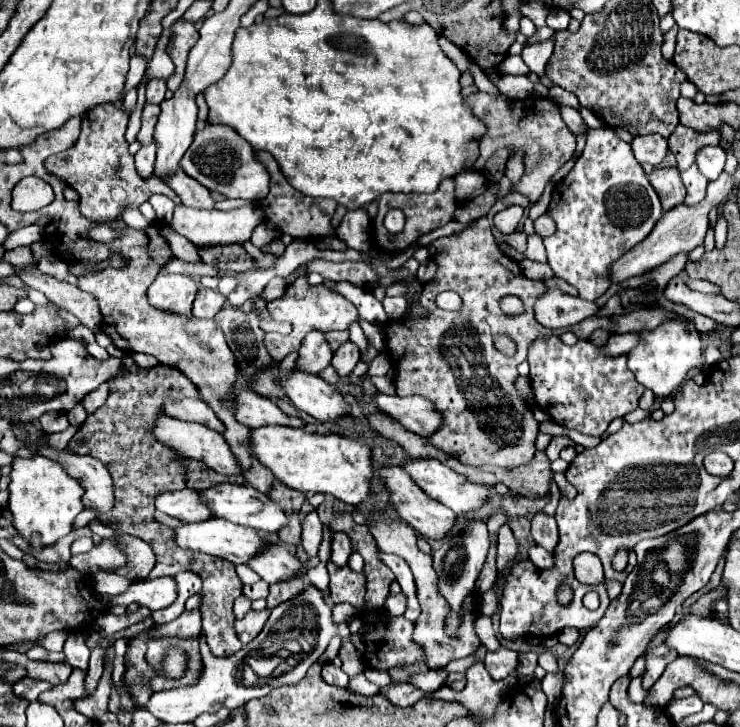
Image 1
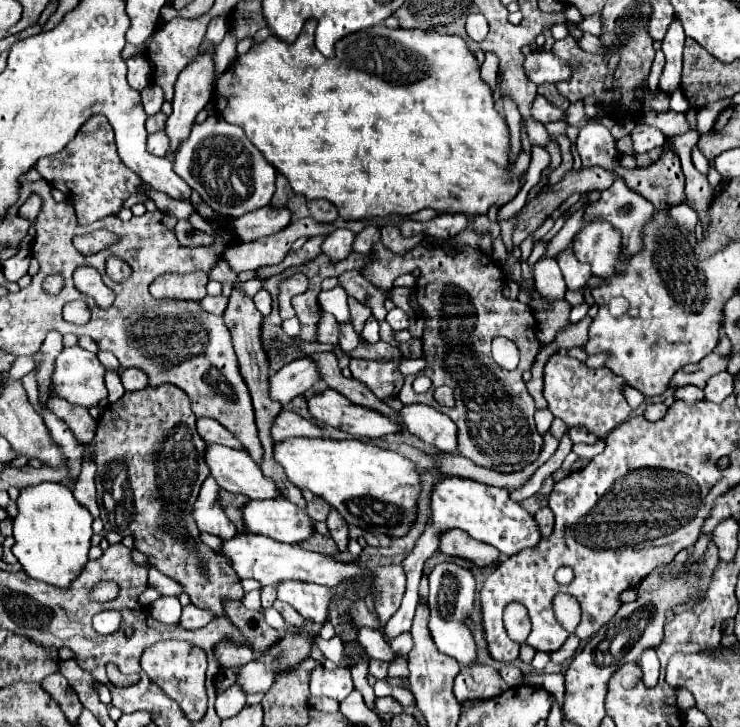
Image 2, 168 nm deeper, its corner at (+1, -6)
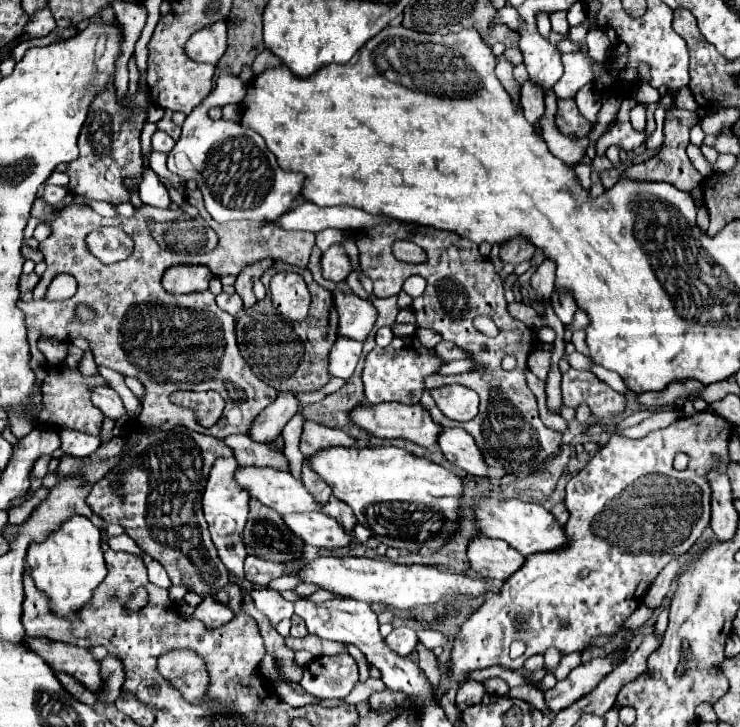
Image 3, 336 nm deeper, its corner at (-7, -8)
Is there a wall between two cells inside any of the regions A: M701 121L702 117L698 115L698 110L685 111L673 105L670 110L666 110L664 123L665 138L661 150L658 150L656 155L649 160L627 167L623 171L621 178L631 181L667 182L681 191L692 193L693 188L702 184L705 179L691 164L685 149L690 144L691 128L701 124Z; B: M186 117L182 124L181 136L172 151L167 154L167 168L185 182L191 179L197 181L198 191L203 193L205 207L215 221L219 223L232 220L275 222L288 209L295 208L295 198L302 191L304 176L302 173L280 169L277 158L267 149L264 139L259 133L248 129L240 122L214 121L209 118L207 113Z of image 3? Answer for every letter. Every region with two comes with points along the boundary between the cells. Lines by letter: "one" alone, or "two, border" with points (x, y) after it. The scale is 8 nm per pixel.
A: one
B: one

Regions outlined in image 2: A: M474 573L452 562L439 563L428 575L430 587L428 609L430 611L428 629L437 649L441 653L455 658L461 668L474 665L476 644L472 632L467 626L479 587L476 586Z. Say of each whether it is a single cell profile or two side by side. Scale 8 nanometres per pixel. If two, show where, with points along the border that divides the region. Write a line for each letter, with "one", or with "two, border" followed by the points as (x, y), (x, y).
A: one

